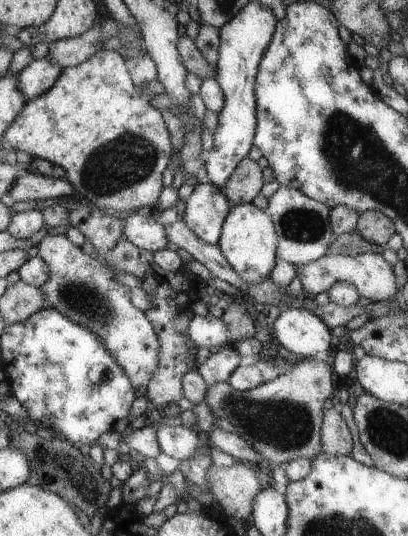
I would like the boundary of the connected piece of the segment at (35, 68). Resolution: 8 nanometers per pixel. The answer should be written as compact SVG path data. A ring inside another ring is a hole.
M46 56L34 60L17 76L17 87L24 95L25 102L38 98L46 92L57 80L61 73L61 66L53 63Z

